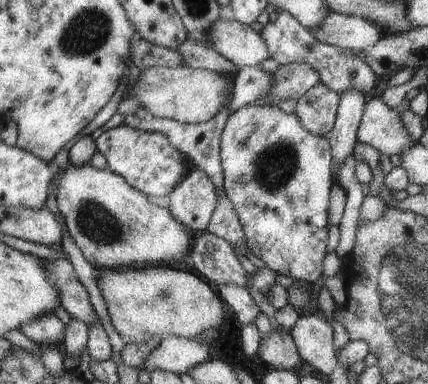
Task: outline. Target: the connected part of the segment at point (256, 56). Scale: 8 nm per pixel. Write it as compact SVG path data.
M232 17L216 19L210 27L210 41L212 48L239 68L258 65L268 58L268 47L257 26L242 25Z

